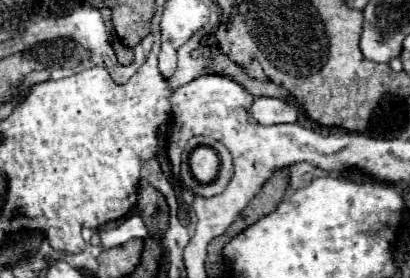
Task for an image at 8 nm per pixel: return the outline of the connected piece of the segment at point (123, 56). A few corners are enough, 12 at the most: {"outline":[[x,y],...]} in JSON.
{"outline":[[112,41],[120,65],[130,65],[134,53],[120,41]]}

